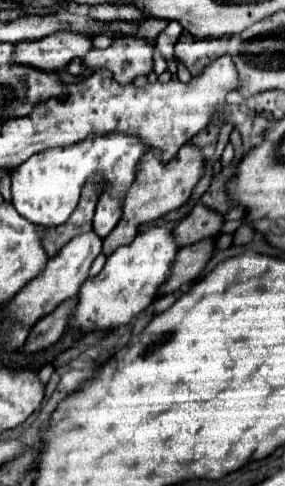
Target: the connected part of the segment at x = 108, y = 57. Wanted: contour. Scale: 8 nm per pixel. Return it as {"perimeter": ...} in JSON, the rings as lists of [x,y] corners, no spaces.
{"perimeter":[[[131,36],[115,38],[105,50],[91,50],[83,64],[91,70],[105,68],[113,74],[117,84],[129,84],[137,76],[147,76],[153,70],[155,46]]]}

